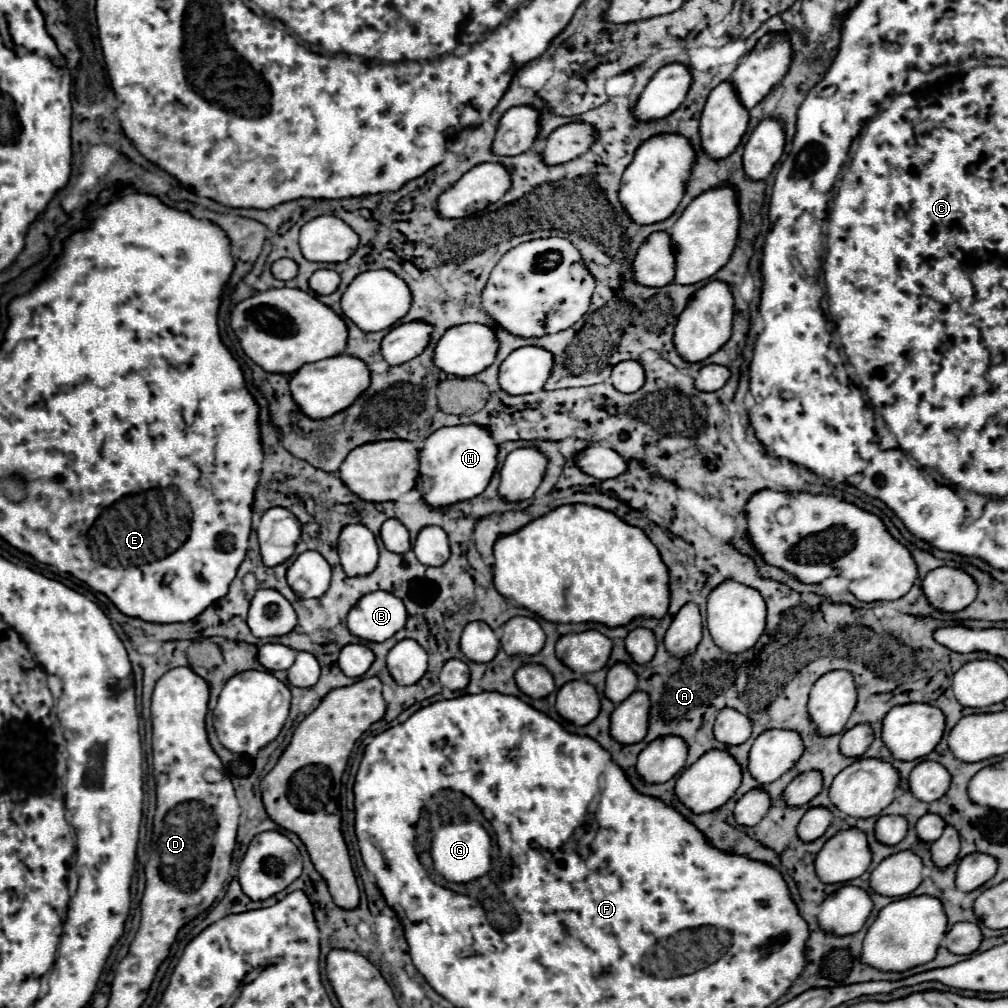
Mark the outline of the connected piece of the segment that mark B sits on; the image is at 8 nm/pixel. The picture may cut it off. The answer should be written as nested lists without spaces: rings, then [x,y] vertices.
[[[370,592],[348,614],[348,630],[368,642],[384,642],[406,624],[406,608],[390,592]]]

